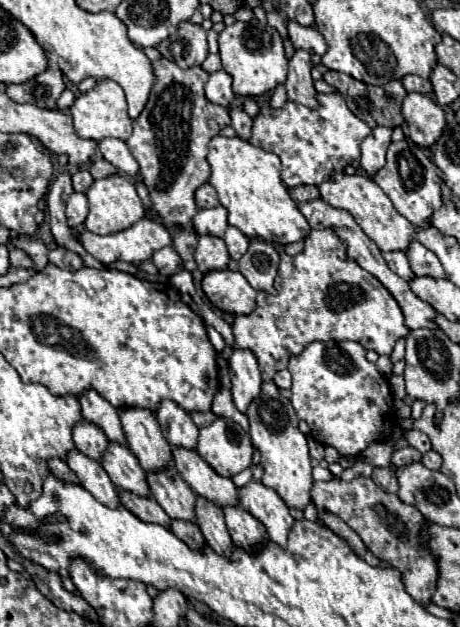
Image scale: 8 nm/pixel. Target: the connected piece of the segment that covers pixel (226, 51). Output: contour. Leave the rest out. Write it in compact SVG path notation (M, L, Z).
M257 19L249 23L235 21L219 33L219 55L223 69L233 77L233 91L241 97L259 97L273 91L287 77L287 57L283 55L283 41L275 27L261 25Z

